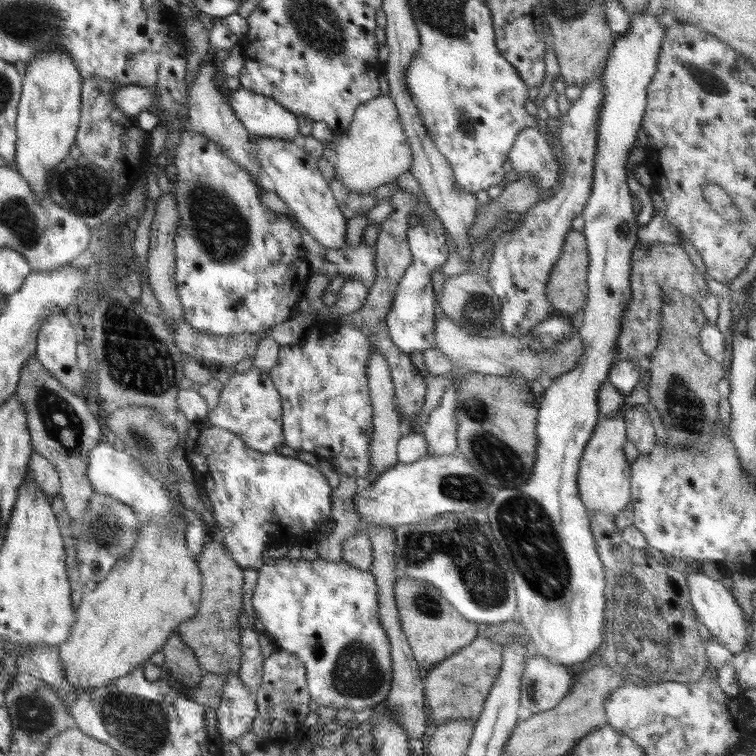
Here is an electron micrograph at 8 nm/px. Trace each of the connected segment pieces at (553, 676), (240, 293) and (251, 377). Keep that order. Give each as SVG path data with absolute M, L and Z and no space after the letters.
M531 655L522 672L519 704L533 713L554 708L571 690L567 667L541 655Z
M186 128L181 135L168 161L176 168L172 191L180 221L176 225L174 278L184 318L199 331L218 336L268 334L275 325L294 317L309 278L314 275L302 243L302 231L290 219L292 215L276 213L262 203L263 190L270 188L265 179L258 185L248 169L230 159L223 148L204 134Z
M252 365L244 373L234 373L221 390L218 404L209 410L208 422L232 432L250 448L261 453L280 450L285 444L282 424L282 399L270 375Z

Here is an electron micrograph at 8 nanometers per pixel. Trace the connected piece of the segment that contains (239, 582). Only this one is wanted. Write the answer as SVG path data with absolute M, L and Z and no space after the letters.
M209 541L197 556L197 568L201 577L201 601L196 615L177 628L178 635L195 654L204 672L239 674L241 644L239 615L243 609L243 570L226 554L222 543Z

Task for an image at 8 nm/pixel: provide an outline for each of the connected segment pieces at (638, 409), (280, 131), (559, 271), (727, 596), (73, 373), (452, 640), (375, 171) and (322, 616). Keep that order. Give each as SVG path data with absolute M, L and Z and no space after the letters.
M632 404L626 407L625 414L628 441L634 443L639 455L650 453L657 437L647 412L647 405Z
M237 88L228 95L229 105L251 137L294 141L299 136L298 116L272 98Z
M573 228L564 238L562 254L553 266L550 280L546 284L546 293L548 293L548 299L550 299L556 315L575 316L577 311L585 306L589 292L587 282L589 256L588 248L585 246L586 242L584 231L576 231Z
M690 572L687 584L690 602L695 615L698 617L698 621L710 631L712 638L724 644L733 655L751 647L750 638L748 638L748 633L746 633L749 625L744 617L742 608L738 605L734 595L720 581L708 578L702 572Z
M52 314L46 318L37 334L36 357L51 375L56 378L64 388L77 396L85 396L84 375L78 368L76 360L77 345L79 344L80 333L76 332L70 324L68 317L63 314Z
M404 576L397 578L394 588L397 608L401 619L402 632L416 663L420 668L432 670L436 663L448 658L476 638L480 624L465 620L440 594L436 586L424 580Z
M389 94L378 96L364 105L356 108L354 118L343 137L336 137L333 140L335 145L335 155L333 157L334 178L338 182L342 182L342 186L346 188L348 194L356 192L357 196L373 192L382 184L392 184L400 174L410 170L412 164L412 152L408 147L404 132L400 125L399 115L393 106Z
M287 557L263 564L257 571L259 578L251 598L254 610L276 648L296 655L304 663L311 699L318 705L348 708L354 712L373 708L386 700L393 682L392 656L386 630L377 620L378 599L373 573L360 571L343 561L328 562L324 558L293 561Z

